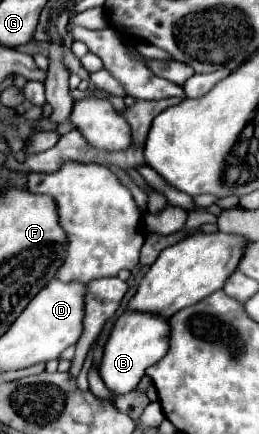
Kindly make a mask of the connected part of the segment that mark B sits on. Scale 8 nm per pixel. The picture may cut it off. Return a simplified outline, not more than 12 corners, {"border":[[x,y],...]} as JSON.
{"border":[[127,310],[103,352],[113,394],[169,350],[169,318]]}

